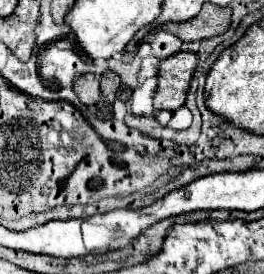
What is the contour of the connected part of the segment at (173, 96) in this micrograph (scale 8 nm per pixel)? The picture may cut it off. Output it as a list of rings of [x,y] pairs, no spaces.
[[[178,52],[160,62],[154,110],[174,112],[184,104],[196,64],[198,56],[194,52]]]

